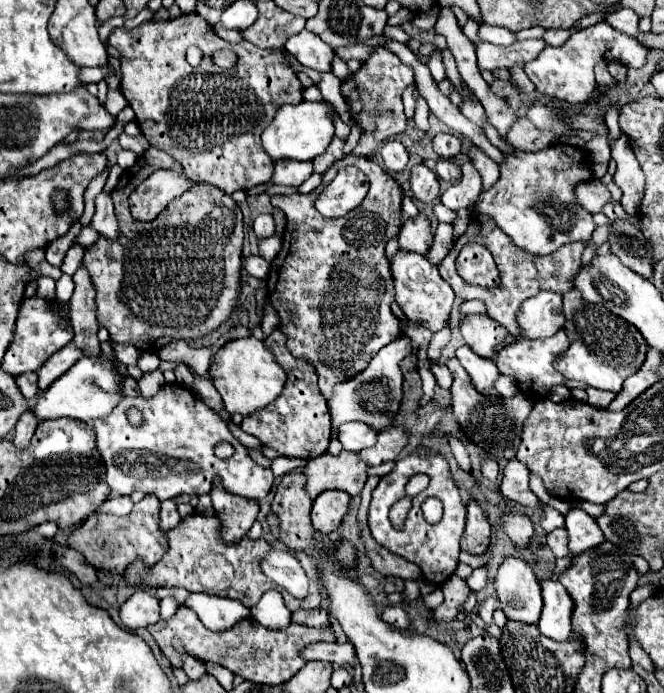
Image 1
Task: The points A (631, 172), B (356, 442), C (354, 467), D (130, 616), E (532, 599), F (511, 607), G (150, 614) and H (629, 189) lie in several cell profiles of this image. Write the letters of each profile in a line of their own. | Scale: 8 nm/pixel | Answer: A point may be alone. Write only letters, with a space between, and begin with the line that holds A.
A H
B
C
D G
E F

